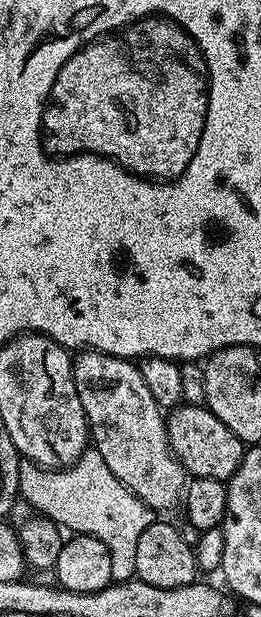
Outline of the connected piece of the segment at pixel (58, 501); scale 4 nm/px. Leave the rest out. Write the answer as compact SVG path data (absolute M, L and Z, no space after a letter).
M87 449L70 467L60 469L22 462L19 495L66 532L90 535L103 542L110 550L112 582L122 583L136 576L135 549L143 529L155 522L155 511L120 483L97 450Z

